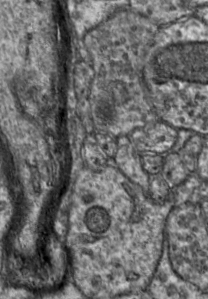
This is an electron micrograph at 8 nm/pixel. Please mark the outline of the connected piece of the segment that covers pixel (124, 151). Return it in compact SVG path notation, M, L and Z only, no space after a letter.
M129 136L117 138L117 151L111 161L126 177L138 184L146 195L149 195L151 175L144 170L142 155L134 149Z

